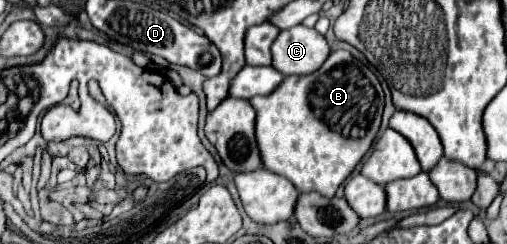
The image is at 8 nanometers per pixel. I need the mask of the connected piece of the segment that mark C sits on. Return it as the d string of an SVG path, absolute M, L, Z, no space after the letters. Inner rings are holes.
M302 24L282 30L272 42L272 66L284 76L314 72L328 58L330 48L322 34Z

